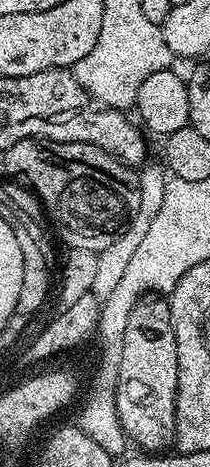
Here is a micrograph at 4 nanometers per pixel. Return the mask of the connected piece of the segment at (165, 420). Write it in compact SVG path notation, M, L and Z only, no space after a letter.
M142 299L126 319L126 339L122 343L116 396L116 417L124 433L144 451L164 451L176 439L176 388L178 387L178 343L172 322L172 306L167 300Z

